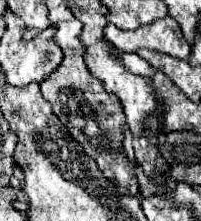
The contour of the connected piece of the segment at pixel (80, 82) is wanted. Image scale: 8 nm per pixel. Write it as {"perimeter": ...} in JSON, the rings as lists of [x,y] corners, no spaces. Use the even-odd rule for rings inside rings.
{"perimeter":[[[77,19],[57,23],[55,41],[63,49],[65,59],[59,65],[59,69],[55,69],[55,73],[41,83],[41,93],[45,101],[51,103],[53,113],[59,117],[59,121],[71,125],[69,133],[77,139],[77,143],[85,149],[85,153],[97,161],[105,177],[115,181],[117,191],[123,195],[137,195],[135,163],[129,161],[123,151],[123,131],[125,131],[123,109],[117,97],[105,93],[103,83],[89,73],[83,61],[83,45],[79,41],[81,27],[83,25]]]}

